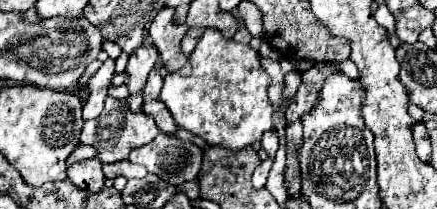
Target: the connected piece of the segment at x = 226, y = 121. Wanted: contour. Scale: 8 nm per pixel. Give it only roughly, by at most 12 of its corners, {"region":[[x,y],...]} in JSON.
{"region":[[207,28],[159,94],[179,128],[241,150],[273,128],[251,46]]}

